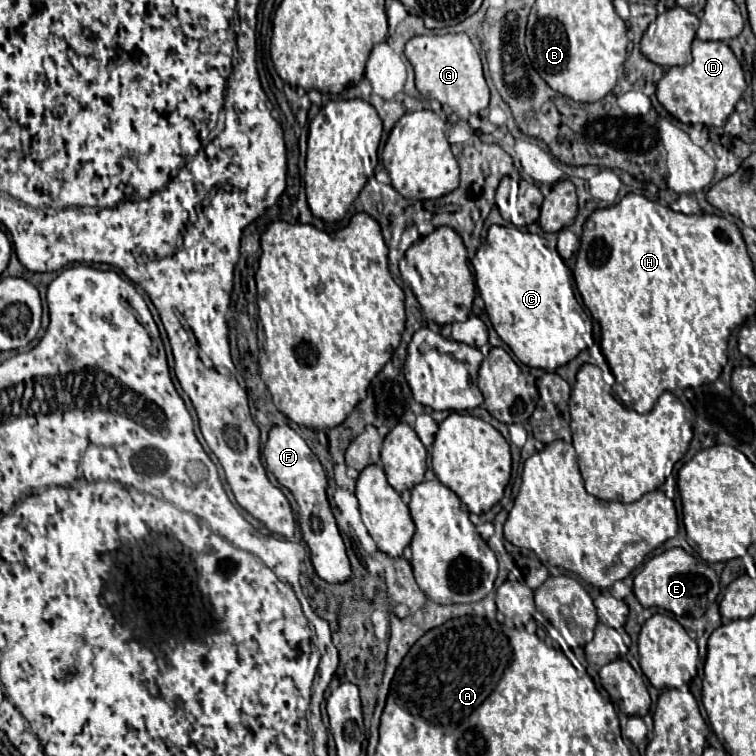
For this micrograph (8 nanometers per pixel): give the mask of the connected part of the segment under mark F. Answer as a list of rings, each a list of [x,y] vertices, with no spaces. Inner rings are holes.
[[[291,426],[271,428],[269,440],[265,446],[265,460],[267,460],[267,468],[275,474],[279,484],[289,488],[289,492],[295,496],[295,500],[299,504],[299,528],[301,528],[303,540],[309,546],[311,562],[315,564],[317,576],[329,584],[345,582],[351,576],[351,566],[349,566],[343,538],[339,534],[335,516],[333,516],[329,500],[327,500],[329,480],[327,480],[325,468],[321,466],[317,456],[309,450],[305,440]]]

